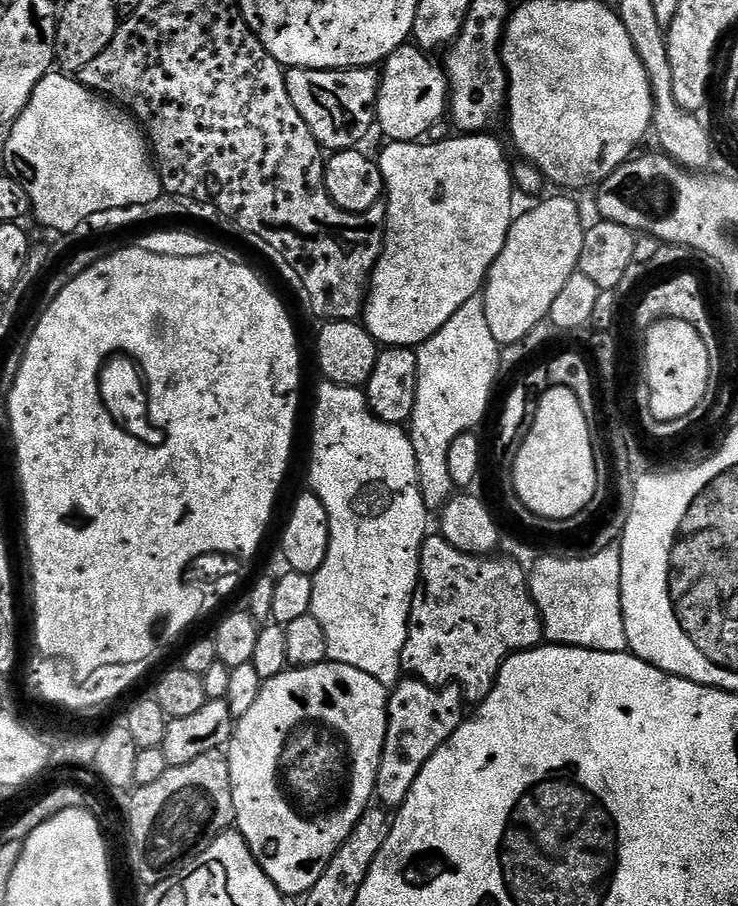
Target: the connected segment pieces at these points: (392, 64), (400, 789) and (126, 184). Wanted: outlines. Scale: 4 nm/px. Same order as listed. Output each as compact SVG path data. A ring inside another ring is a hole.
M409 42L402 45L394 54L390 54L382 65L380 72L380 89L378 90L378 102L376 103L377 129L384 131L384 140L388 142L410 142L415 144L423 141L424 136L440 119L445 119L450 108L448 94L448 78L444 75L439 63L432 61L433 57L422 48L417 48L415 43Z
M415 678L401 679L388 698L388 729L376 779L375 799L389 810L399 809L414 778L430 758L460 729L466 719L466 697L459 687L436 687Z
M53 70L44 75L42 82L38 82L38 86L34 86L34 94L30 94L30 102L26 106L26 110L22 110L20 117L10 125L7 132L8 141L4 144L4 164L8 167L5 168L7 175L13 176L15 180L22 182L22 186L26 186L26 194L30 194L34 220L52 232L72 232L75 228L82 227L83 224L85 227L91 221L92 216L102 210L114 210L131 204L154 202L162 195L160 174L156 171L153 157L150 155L148 137L142 131L136 117L121 108L119 104L101 96L99 92L90 91L85 84L80 83L79 79L73 78L63 71Z

